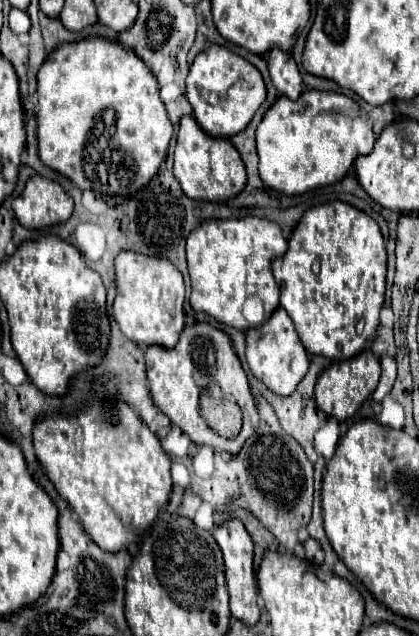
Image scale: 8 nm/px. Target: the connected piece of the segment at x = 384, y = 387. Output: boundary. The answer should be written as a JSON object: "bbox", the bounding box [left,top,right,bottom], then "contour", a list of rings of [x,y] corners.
{"bbox":[372,356,396,402],"contour":[[[384,356],[380,358],[380,364],[382,364],[382,374],[380,374],[380,382],[372,394],[372,398],[376,402],[382,402],[382,398],[386,394],[390,394],[392,386],[394,386],[394,380],[396,380],[396,360],[392,356]]]}

